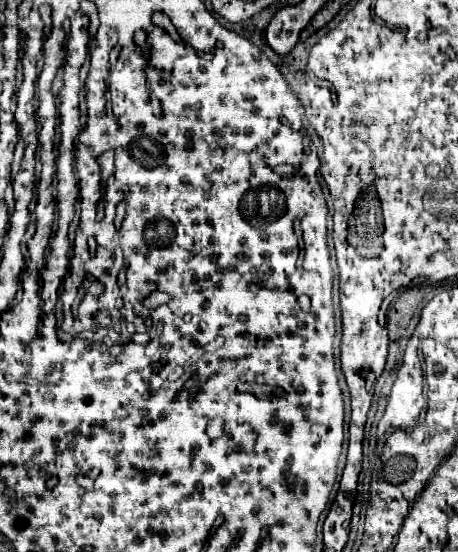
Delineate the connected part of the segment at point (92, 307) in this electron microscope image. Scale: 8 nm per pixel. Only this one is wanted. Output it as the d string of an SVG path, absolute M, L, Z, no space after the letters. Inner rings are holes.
M85 294L78 308L79 315L93 318L98 311L98 305L94 300L95 298L93 296Z

